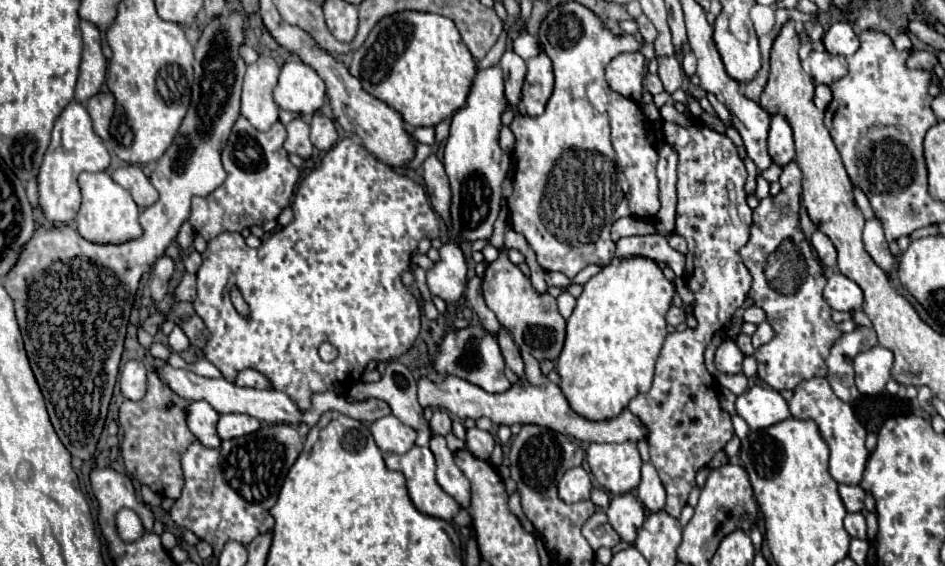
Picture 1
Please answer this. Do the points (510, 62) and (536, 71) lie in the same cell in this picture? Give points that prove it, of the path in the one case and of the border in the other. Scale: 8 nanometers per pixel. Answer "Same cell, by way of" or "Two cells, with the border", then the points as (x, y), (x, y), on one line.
Two cells, with the border (519, 107), (521, 104), (522, 87), (527, 73), (527, 65), (525, 60)

